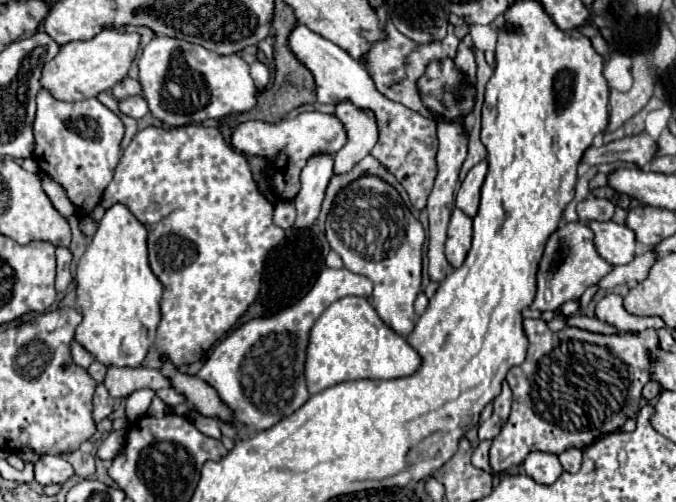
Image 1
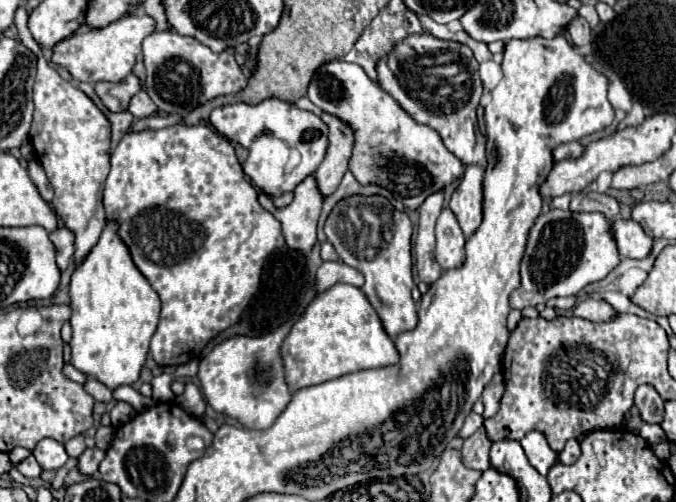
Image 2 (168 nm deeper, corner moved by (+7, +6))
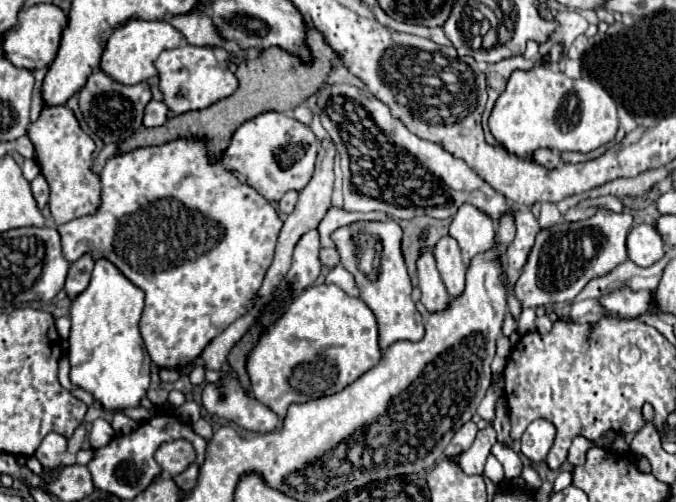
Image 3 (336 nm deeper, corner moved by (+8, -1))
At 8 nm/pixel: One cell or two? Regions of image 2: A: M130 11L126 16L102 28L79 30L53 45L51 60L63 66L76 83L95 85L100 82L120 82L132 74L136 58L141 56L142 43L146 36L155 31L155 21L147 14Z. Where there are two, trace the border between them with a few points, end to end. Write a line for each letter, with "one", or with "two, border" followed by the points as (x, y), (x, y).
A: one

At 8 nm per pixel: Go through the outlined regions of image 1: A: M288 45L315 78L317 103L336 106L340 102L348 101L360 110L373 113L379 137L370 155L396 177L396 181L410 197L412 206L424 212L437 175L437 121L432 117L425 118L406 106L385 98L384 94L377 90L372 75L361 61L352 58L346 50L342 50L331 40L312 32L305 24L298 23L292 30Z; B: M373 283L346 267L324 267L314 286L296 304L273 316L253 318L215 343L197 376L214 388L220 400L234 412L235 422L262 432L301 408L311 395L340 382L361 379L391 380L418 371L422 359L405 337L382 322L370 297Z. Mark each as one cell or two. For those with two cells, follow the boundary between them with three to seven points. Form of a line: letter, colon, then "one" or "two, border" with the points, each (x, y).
A: one
B: two, border (369, 299), (362, 295), (339, 297), (309, 329), (303, 375), (307, 391), (311, 394)

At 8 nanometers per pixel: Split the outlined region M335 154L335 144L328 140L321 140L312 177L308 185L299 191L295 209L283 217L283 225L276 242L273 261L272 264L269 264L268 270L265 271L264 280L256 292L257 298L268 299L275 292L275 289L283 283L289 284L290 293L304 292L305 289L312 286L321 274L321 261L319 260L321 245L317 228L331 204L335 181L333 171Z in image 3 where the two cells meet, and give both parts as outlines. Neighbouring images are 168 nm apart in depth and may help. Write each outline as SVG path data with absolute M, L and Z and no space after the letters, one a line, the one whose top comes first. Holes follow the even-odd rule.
M321 140L312 177L308 185L299 191L295 209L292 210L292 213L284 215L283 217L283 225L280 228L280 234L276 242L273 261L272 264L269 264L268 270L265 271L264 280L262 280L260 289L256 292L257 298L261 300L268 299L278 286L285 283L285 275L288 273L289 267L292 264L293 251L300 241L300 238L304 236L305 233L308 233L308 231L317 229L322 219L324 219L326 212L328 212L335 181L333 171L335 154L335 144L328 140Z
M317 229L305 233L293 251L292 264L285 275L290 293L301 293L312 286L321 274L319 251L321 245Z

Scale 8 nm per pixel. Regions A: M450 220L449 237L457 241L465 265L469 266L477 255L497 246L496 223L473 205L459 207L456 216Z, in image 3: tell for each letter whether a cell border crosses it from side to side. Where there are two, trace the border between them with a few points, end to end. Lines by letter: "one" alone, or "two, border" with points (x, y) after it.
A: one

